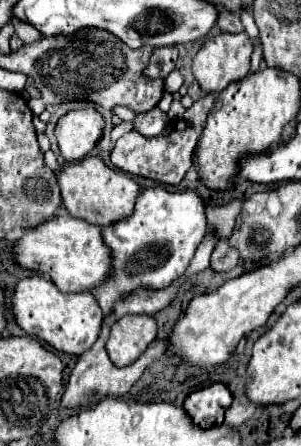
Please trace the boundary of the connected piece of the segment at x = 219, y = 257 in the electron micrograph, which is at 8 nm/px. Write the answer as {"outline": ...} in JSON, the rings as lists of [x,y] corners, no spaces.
{"outline":[[[219,239],[215,253],[211,255],[211,267],[215,271],[231,271],[239,263],[239,251],[229,245],[229,239]]]}

